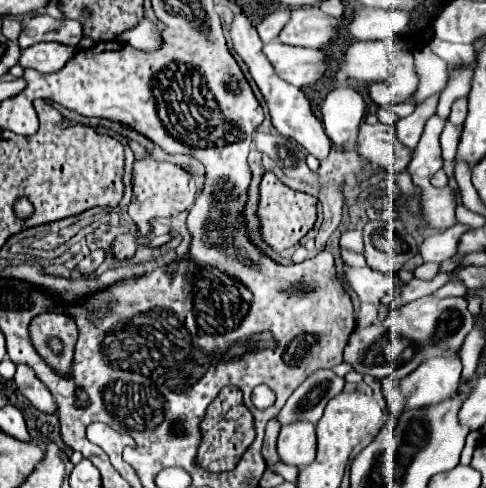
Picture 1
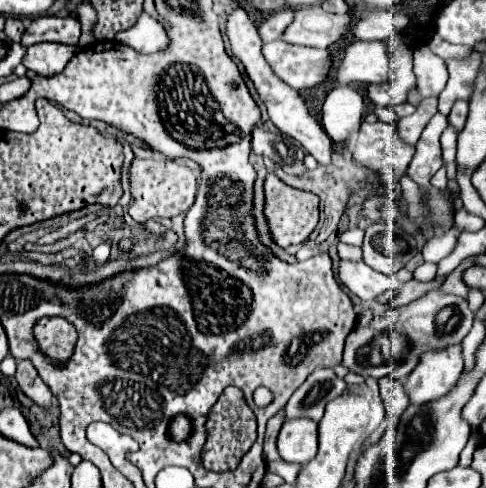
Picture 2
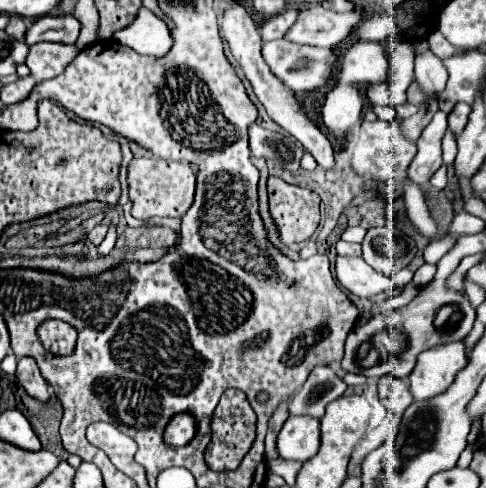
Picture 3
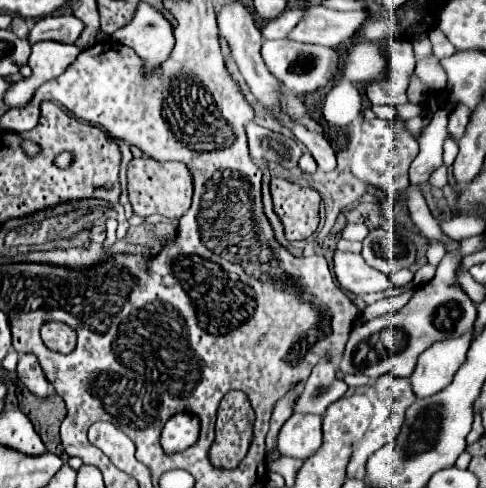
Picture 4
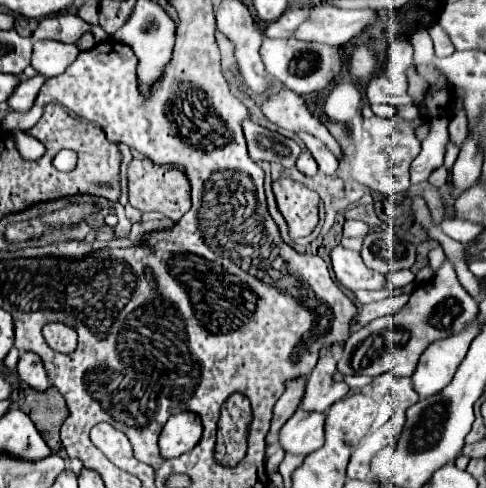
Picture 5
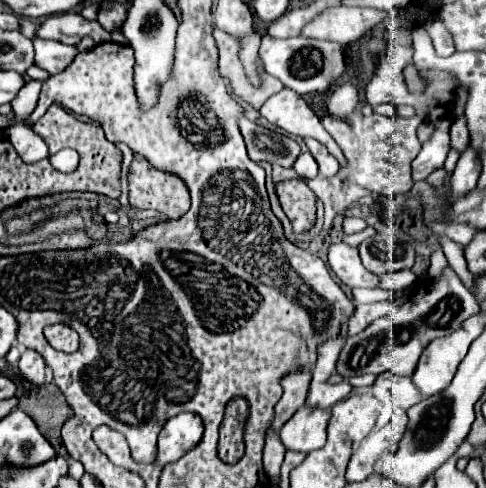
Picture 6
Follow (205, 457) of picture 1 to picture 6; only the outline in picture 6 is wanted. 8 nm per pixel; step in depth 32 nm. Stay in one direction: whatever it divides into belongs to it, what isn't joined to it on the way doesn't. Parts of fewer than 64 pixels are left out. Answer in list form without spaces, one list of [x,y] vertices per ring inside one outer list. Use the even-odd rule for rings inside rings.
[[[234,396],[226,404],[218,438],[218,458],[226,464],[236,464],[244,456],[244,424],[248,414],[248,400],[242,396]]]

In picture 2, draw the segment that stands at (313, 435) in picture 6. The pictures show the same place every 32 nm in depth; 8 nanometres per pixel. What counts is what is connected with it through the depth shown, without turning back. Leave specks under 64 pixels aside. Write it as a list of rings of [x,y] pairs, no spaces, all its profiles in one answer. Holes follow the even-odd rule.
[[[288,420],[278,436],[280,458],[292,464],[308,464],[318,450],[316,422],[310,420]]]

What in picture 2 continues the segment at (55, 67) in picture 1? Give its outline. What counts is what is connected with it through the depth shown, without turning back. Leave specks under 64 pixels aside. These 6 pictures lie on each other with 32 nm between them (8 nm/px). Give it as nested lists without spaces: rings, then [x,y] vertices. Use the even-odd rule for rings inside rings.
[[[40,42],[36,46],[27,48],[26,55],[22,60],[23,65],[32,65],[31,69],[40,76],[52,76],[64,70],[68,60],[78,52],[76,46],[66,44],[48,44]]]

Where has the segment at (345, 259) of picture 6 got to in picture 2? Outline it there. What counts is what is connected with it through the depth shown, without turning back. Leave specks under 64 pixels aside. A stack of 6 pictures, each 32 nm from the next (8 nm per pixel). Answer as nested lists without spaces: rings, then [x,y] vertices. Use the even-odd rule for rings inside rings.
[[[340,260],[338,278],[362,302],[374,302],[384,292],[398,288],[398,284],[392,276],[380,274],[366,264],[354,264],[354,262],[346,262],[346,260]]]

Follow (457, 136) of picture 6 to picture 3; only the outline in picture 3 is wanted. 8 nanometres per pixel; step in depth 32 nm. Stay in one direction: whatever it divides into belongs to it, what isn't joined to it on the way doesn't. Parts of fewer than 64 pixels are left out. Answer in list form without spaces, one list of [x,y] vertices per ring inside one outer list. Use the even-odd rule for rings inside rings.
[[[458,102],[452,112],[448,114],[448,128],[452,128],[452,132],[460,134],[466,126],[466,120],[468,120],[468,114],[470,114],[470,106],[466,102]]]

